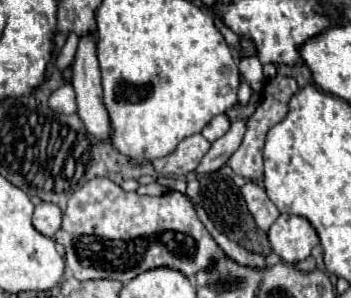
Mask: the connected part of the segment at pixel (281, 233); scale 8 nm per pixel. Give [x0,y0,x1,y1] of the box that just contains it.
[269,213,319,265]

